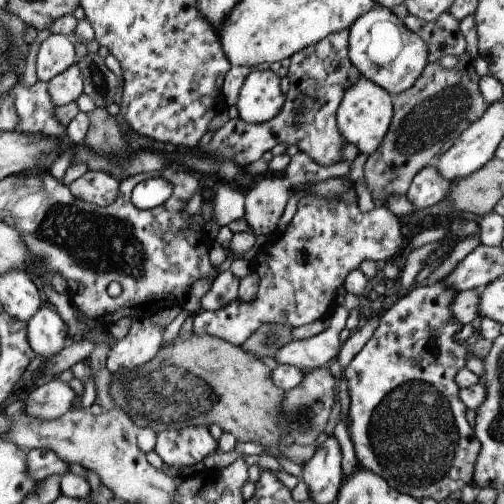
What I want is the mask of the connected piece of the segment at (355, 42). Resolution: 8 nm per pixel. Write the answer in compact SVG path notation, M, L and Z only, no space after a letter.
M375 5L359 16L359 19L348 28L347 36L351 67L392 96L407 90L421 74L425 64L428 64L425 42L413 32L409 32L403 26L403 22L387 8Z

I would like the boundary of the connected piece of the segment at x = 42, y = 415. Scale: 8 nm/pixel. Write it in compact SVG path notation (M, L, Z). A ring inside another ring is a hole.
M48 378L39 381L37 388L25 396L23 411L31 418L52 420L68 412L77 397L67 382Z

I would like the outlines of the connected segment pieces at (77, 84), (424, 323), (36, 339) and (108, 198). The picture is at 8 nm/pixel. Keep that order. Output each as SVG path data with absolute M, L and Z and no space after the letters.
M75 63L46 84L53 107L75 102L82 93L81 72L76 68Z
M439 281L422 283L409 289L407 294L399 295L397 303L379 314L373 336L343 368L350 401L346 427L357 461L355 469L371 470L383 478L387 486L417 501L431 498L435 503L441 502L449 494L470 485L480 449L465 419L466 407L457 396L459 390L454 382L467 356L465 341L455 340L455 334L462 328L450 311L455 296L455 290L445 288Z
M41 306L27 322L25 334L31 351L44 360L69 341L66 324L52 306Z
M101 170L81 174L72 184L67 184L70 195L93 206L107 206L118 196L122 182Z

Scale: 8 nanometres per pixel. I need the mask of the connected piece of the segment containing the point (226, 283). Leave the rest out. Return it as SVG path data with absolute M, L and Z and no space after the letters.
M229 270L215 276L211 288L199 298L199 311L211 311L224 308L238 296L238 279Z

